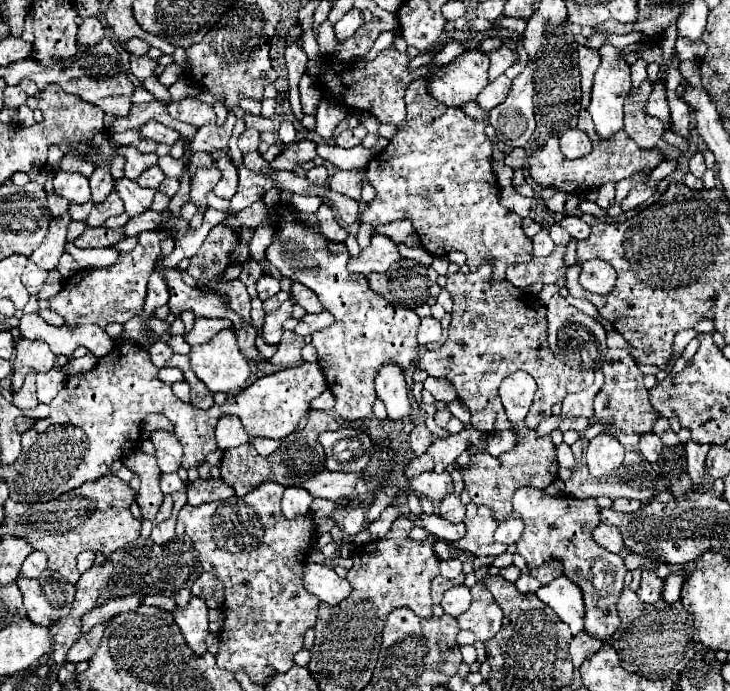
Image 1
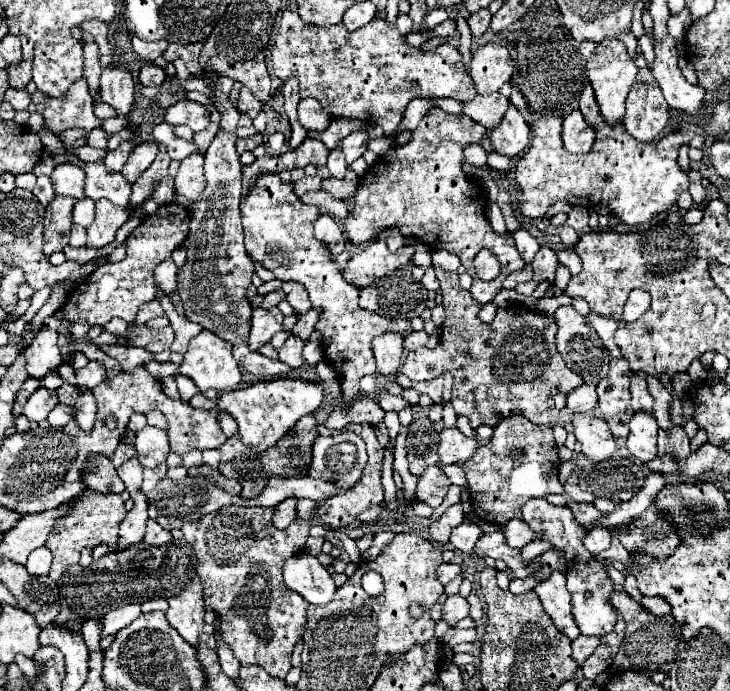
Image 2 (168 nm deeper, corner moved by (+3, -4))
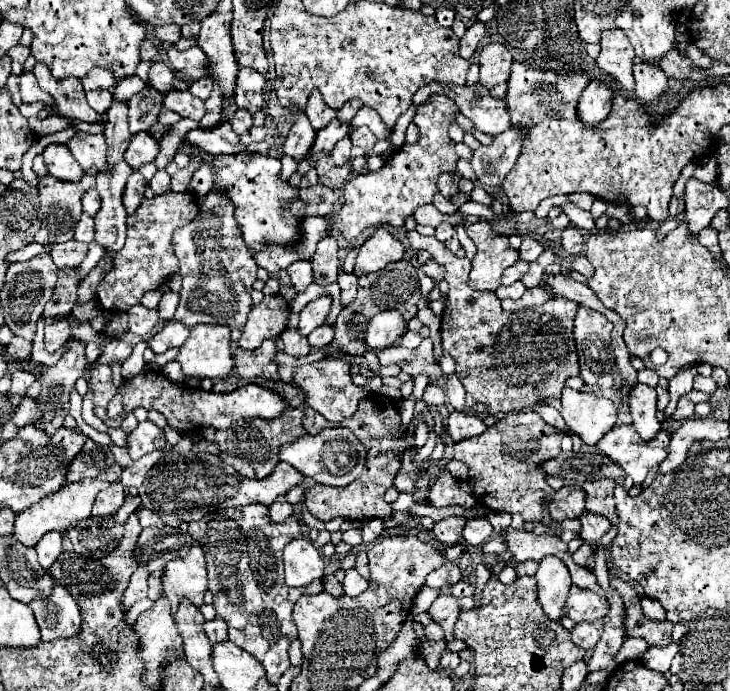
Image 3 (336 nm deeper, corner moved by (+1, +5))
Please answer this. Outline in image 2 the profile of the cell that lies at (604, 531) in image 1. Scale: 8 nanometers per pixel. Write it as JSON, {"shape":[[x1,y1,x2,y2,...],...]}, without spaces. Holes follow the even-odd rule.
{"shape":[[595,527,595,529,587,531,583,543,585,543,587,551,591,551,591,555,597,555,611,545,611,531,603,529,603,527]]}

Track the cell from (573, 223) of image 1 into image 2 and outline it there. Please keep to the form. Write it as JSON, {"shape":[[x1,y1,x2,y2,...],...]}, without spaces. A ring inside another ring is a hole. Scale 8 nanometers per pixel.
{"shape":[[561,227,559,237,561,237,561,243,563,243,567,249,573,249,573,247,575,247,575,243,579,241,577,231,575,231,575,229,571,229,571,227]]}

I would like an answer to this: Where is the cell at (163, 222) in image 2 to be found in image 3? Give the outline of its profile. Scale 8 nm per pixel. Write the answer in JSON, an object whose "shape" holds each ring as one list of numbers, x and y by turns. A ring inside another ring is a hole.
{"shape":[[165,192,159,196,143,198,141,206,135,210,135,214,131,214,127,218,127,242,125,246,115,254,113,260,113,268,107,272,107,276,103,278,103,282,97,286,97,300,99,304,107,310,107,312,127,312,131,306,139,304,141,296,147,290,157,290,171,274,177,272,177,256,173,252,173,244,171,244,171,236,175,234,177,228,189,224,195,216,197,216,197,202,189,192]]}

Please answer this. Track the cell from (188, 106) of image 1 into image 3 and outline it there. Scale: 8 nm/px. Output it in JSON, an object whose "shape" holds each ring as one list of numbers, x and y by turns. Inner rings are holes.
{"shape":[[169,90,163,98,163,108,181,114,183,118,201,120,205,116,205,102,193,96,189,90]]}

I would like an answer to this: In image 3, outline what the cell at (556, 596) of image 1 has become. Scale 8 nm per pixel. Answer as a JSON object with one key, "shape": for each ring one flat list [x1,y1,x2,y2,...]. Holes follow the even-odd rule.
{"shape":[[543,558,539,562,535,580,537,580,537,596,545,614,555,622,563,624,567,630,571,630,575,622,563,614,563,606,571,588,571,576,567,566,559,558]]}

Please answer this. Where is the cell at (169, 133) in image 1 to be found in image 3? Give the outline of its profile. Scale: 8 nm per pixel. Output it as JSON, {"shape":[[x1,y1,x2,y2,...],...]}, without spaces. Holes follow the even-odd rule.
{"shape":[[223,122,211,130,189,130,185,142,193,148,199,148,211,156,225,156,225,154,239,154,245,152,245,146,239,142,239,136,233,132,229,122]]}

